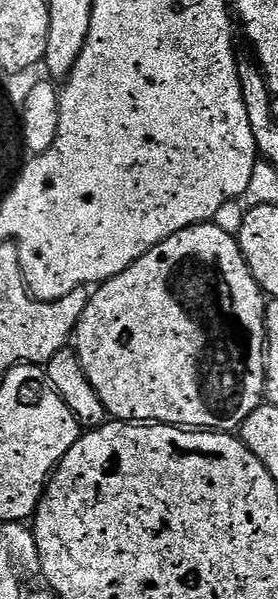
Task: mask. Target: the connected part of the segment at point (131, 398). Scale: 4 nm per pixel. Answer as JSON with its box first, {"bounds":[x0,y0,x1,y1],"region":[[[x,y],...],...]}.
{"bounds":[73,242,215,428],"region":[[[159,242],[151,250],[142,254],[134,264],[125,268],[116,278],[110,278],[108,282],[102,283],[98,287],[96,294],[90,295],[85,312],[81,316],[78,326],[75,327],[73,335],[73,346],[79,355],[79,363],[83,366],[85,376],[93,384],[95,391],[99,393],[99,399],[103,402],[103,407],[107,410],[112,419],[139,424],[166,424],[169,426],[178,426],[180,428],[198,428],[202,422],[215,422],[211,418],[211,413],[207,407],[204,387],[201,385],[201,360],[199,359],[199,346],[203,346],[203,338],[199,338],[199,330],[187,322],[187,314],[167,298],[167,290],[163,290],[163,278],[167,278],[167,270],[171,270],[171,258],[179,258],[179,250],[183,250],[187,242],[175,242],[175,250],[167,250],[167,246]]]}

